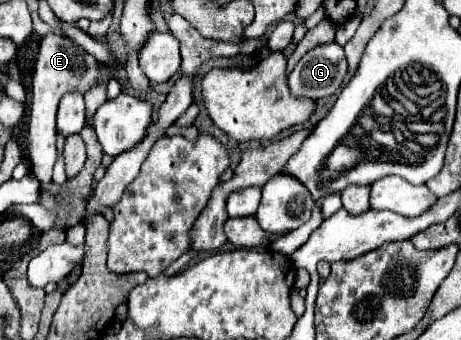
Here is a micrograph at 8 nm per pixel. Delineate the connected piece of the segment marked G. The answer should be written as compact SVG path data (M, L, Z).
M324 43L308 51L288 75L294 95L320 99L334 95L348 75L344 49L338 43Z

